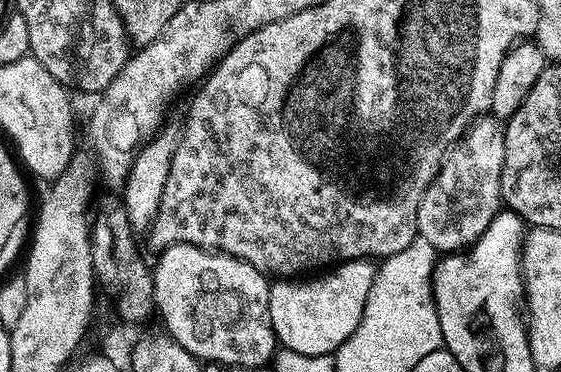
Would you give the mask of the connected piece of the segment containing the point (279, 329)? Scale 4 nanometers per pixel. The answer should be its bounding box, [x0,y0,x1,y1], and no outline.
[269,259,376,356]

